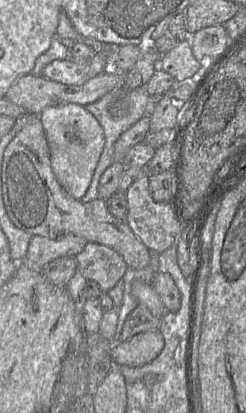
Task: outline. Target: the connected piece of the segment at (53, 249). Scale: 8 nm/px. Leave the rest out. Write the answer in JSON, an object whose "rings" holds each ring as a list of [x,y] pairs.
{"rings":[[[68,233],[58,236],[33,236],[23,262],[33,270],[41,270],[49,262],[79,254],[87,241],[78,235]]]}

